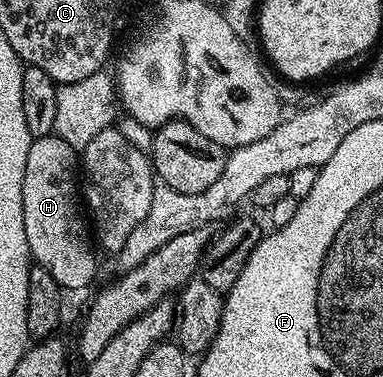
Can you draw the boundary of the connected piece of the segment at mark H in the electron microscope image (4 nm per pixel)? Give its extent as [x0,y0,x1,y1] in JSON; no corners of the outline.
[23,135,98,291]

